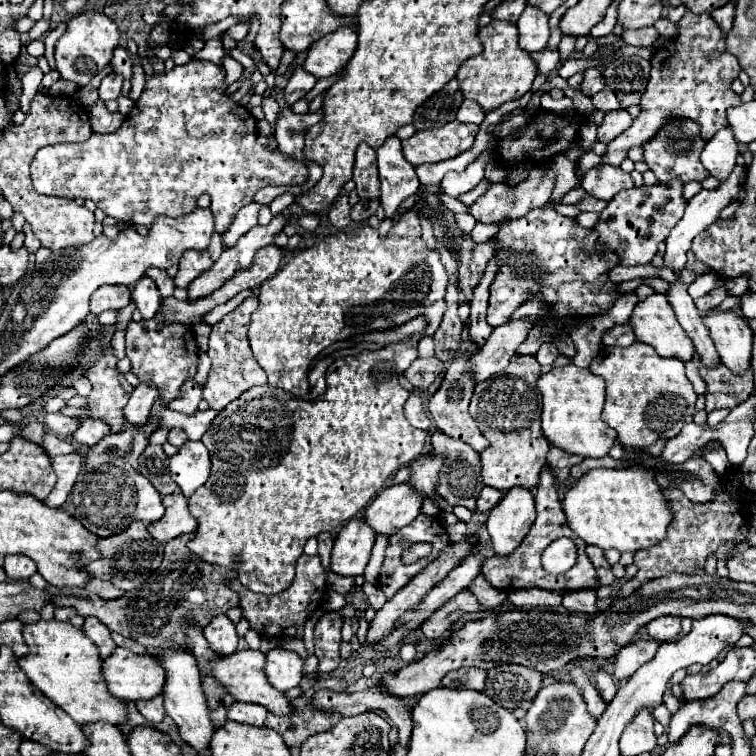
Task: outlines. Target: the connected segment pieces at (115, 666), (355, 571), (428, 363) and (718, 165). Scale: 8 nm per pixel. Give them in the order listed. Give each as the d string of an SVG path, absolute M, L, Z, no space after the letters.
M115 648L115 652L103 662L103 676L107 680L109 692L121 700L147 700L163 694L163 684L165 684L165 672L151 654L133 654L127 648Z
M349 520L335 538L331 552L331 572L339 576L359 576L363 574L371 548L375 542L375 532L363 520Z
M417 358L411 362L411 366L405 370L405 378L415 388L427 388L435 382L435 378L445 370L445 364L437 358Z
M723 128L705 144L701 164L709 170L711 176L723 182L731 174L731 168L735 168L735 158L737 158L737 140L733 138L731 128Z

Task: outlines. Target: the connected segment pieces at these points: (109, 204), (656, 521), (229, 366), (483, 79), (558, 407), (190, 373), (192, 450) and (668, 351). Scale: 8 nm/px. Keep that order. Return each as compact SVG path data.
M189 60L163 74L155 72L125 122L113 134L93 134L83 144L41 148L31 162L31 178L39 194L93 200L107 216L147 228L161 214L179 218L193 212L197 208L197 196L207 192L213 200L215 230L223 234L229 230L235 214L253 200L257 190L265 186L303 184L307 180L307 168L303 162L291 160L291 156L283 156L279 150L267 150L267 146L257 142L257 122L245 106L229 100L225 70L221 66Z
M631 466L625 470L591 470L583 478L577 480L575 486L565 490L563 498L563 510L569 522L569 528L585 542L599 546L603 550L617 548L619 552L637 552L643 548L651 548L653 544L661 542L665 538L667 526L673 520L671 506L667 498L663 496L663 488L657 484L653 470L643 466Z
M249 296L241 306L237 306L233 312L223 316L211 332L209 338L209 358L211 358L211 370L207 384L203 388L203 398L209 402L209 408L213 410L223 410L231 400L239 398L245 390L257 386L257 384L267 384L267 374L263 368L259 368L257 360L253 358L253 352L249 348L249 338L247 338L247 326L249 326L249 316L257 308L257 296Z
M493 20L491 24L479 30L479 38L481 44L485 46L483 52L461 64L457 72L457 80L465 98L475 100L485 112L491 112L509 100L519 100L531 88L537 76L537 64L529 56L529 52L523 52L519 48L517 44L519 32L517 32L517 24L513 22Z
M567 364L543 374L537 380L537 386L543 396L541 428L549 444L583 458L603 458L609 454L611 446L617 440L617 432L601 420L605 382L599 376L591 374L589 370L577 368L575 364Z
M157 314L153 320L129 322L127 326L127 358L131 360L131 372L147 384L157 386L163 406L167 406L187 378L193 378L199 366L199 348L191 326L185 324L165 324L163 316Z
M187 440L175 456L169 458L169 470L173 480L179 484L185 498L201 488L211 474L209 452L203 442Z
M653 294L653 296L641 300L635 306L635 310L629 318L629 324L633 326L633 330L637 334L637 340L653 346L655 352L663 358L679 358L683 362L689 362L695 354L695 346L691 344L691 338L683 332L681 324L677 322L677 316L675 316L673 308L669 306L665 294Z

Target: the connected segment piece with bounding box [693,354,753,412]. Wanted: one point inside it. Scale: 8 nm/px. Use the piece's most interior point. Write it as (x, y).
(724, 390)

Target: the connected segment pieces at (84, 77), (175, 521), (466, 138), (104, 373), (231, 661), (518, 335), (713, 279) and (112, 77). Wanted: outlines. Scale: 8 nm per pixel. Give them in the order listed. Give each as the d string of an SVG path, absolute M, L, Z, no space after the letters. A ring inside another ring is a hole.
M83 12L73 16L67 22L65 34L55 44L55 62L57 72L63 80L75 82L77 86L85 86L91 82L95 74L99 74L113 58L113 50L119 46L119 28L113 20L99 12Z
M169 494L163 498L165 516L159 522L149 524L149 534L161 544L197 530L197 520L187 508L187 500L181 494Z
M453 120L437 130L415 132L409 140L403 142L403 154L413 166L449 160L469 150L477 132L477 124L463 124Z
M115 326L101 328L101 332L103 332L101 342L105 344L105 352L103 352L103 358L87 372L87 378L93 382L93 392L89 394L87 408L91 410L91 416L105 420L111 426L111 432L121 432L125 424L123 408L133 392L133 386L125 380L123 374L115 370L117 358L109 348Z
M185 620L185 626L187 626L187 644L193 652L193 656L197 658L199 662L199 670L201 672L207 672L209 676L217 678L221 684L225 684L225 688L231 692L231 696L235 696L235 700L239 702L253 702L253 704L261 704L265 706L269 712L277 714L277 716L289 716L293 712L293 706L291 706L291 700L275 690L265 672L263 672L263 664L265 664L265 654L261 654L259 650L237 650L233 656L215 656L203 636L203 630L199 626L195 626L191 620Z
M525 320L507 322L495 328L489 340L485 342L485 346L479 348L479 352L475 352L473 358L469 360L471 362L469 372L473 380L483 382L491 378L495 372L501 372L503 368L507 368L511 356L515 354L517 346L527 338L527 332L531 328L533 324Z
M703 274L699 276L691 286L689 286L689 296L691 298L701 298L705 296L709 290L723 286L723 278L719 278L717 274Z
M107 74L103 80L101 80L101 86L99 86L99 98L101 100L115 100L119 94L121 94L121 84L123 84L123 76L121 74Z

